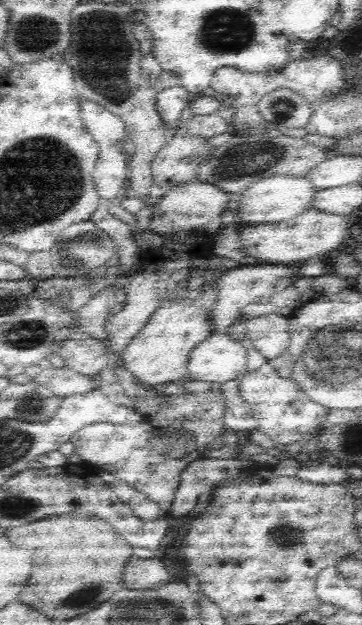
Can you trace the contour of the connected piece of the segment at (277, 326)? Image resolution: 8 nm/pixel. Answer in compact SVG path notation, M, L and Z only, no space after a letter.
M276 312L245 319L246 335L254 347L261 352L267 362L288 350L290 345L289 321L287 316Z

